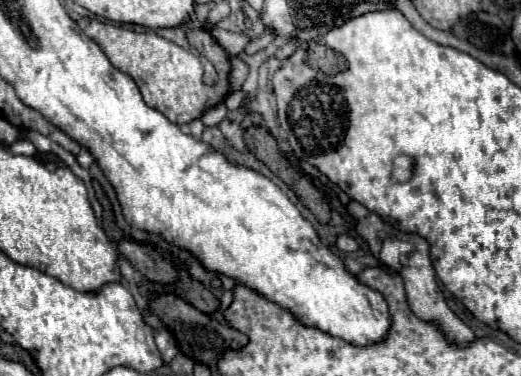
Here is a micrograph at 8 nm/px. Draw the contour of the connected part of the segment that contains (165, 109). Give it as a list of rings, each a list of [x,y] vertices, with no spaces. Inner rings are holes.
[[[87,20],[83,32],[97,44],[101,42],[101,50],[111,60],[111,64],[137,82],[145,104],[159,110],[175,124],[187,124],[201,118],[205,110],[217,106],[229,94],[229,56],[207,30],[191,30],[189,34],[191,44],[199,50],[199,54],[203,54],[215,66],[219,74],[215,86],[203,84],[203,64],[199,56],[183,50],[175,42],[169,42],[157,34],[137,34],[133,30],[125,30],[121,26],[105,24],[99,20]]]

